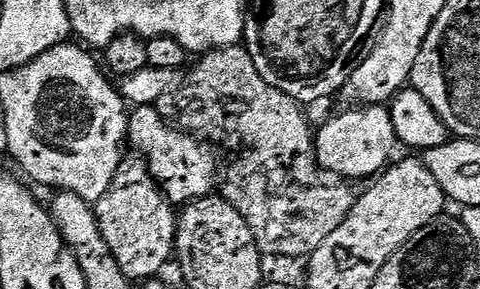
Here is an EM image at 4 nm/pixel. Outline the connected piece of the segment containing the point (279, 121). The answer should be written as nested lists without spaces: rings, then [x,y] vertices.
[[[240,44],[230,45],[228,49],[202,56],[198,61],[201,62],[194,67],[189,77],[193,85],[186,89],[178,87],[172,93],[159,95],[156,103],[159,115],[172,119],[176,128],[194,135],[214,133],[221,137],[226,133],[229,137],[238,137],[245,144],[245,150],[230,163],[226,173],[224,170],[219,185],[220,196],[227,198],[235,211],[247,219],[247,227],[251,227],[251,235],[255,235],[255,243],[266,258],[308,258],[319,247],[319,243],[323,243],[323,239],[327,239],[327,235],[331,235],[331,231],[335,231],[335,227],[347,219],[351,207],[355,207],[357,202],[358,190],[353,190],[346,178],[337,173],[327,175],[322,169],[317,162],[315,129],[309,126],[305,118],[306,110],[301,102],[279,91],[279,87],[271,87],[271,83],[259,75],[248,49]]]

